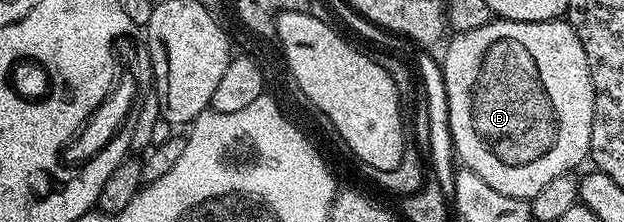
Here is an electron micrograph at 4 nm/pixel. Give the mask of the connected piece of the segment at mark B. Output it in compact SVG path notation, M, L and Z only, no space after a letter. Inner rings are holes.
M494 20L483 28L475 28L471 32L453 34L448 39L449 47L445 50L443 69L446 82L447 104L450 106L450 134L453 137L453 149L464 169L475 172L479 180L487 180L495 192L503 192L503 196L533 199L555 176L563 176L576 171L581 161L589 158L591 144L591 124L593 123L593 81L591 68L587 64L587 52L583 52L583 44L579 44L579 36L566 20L551 22L506 22Z

